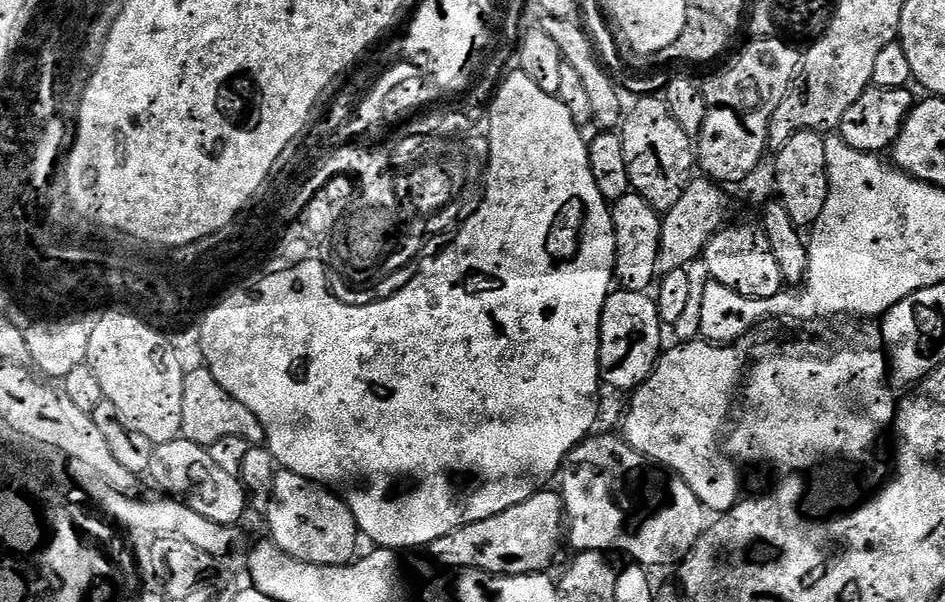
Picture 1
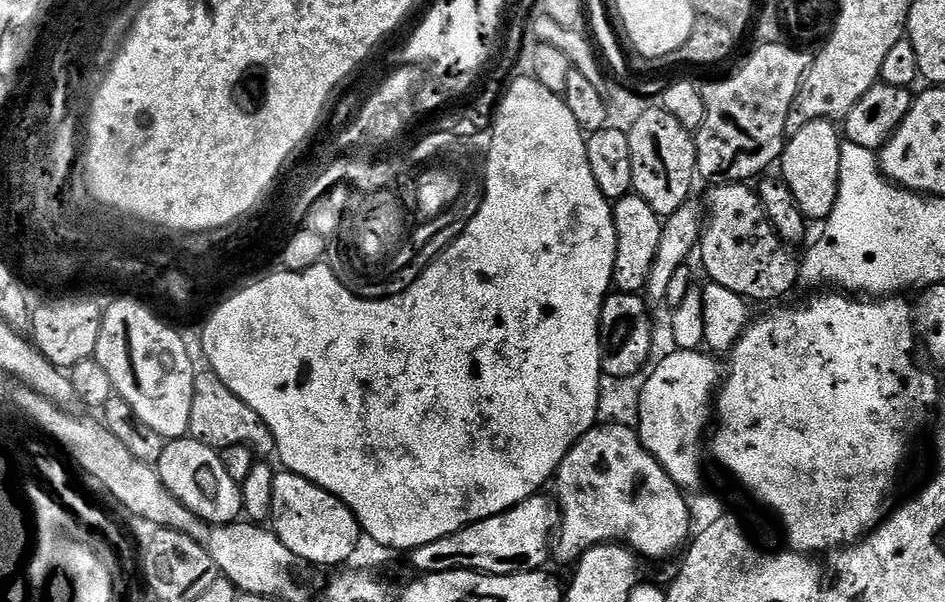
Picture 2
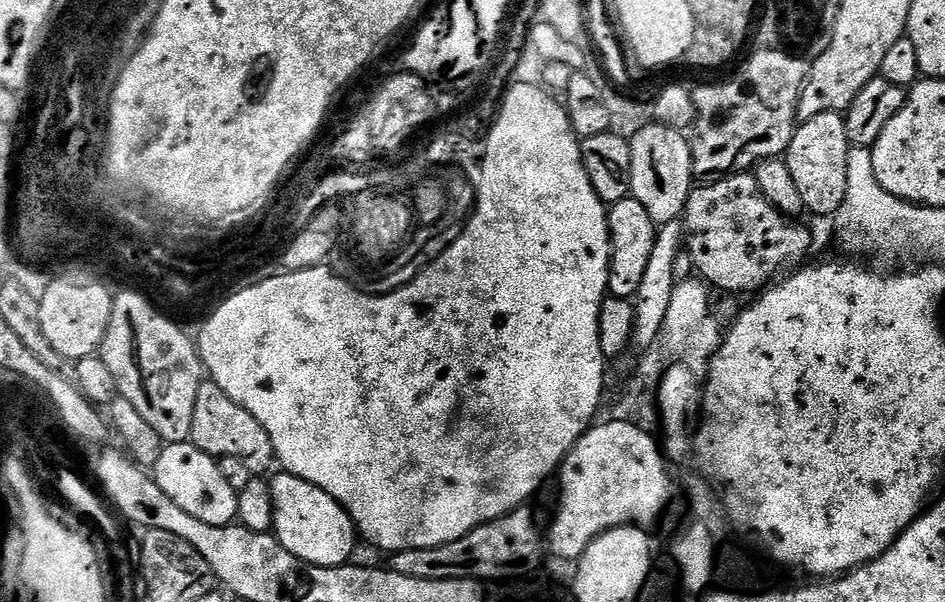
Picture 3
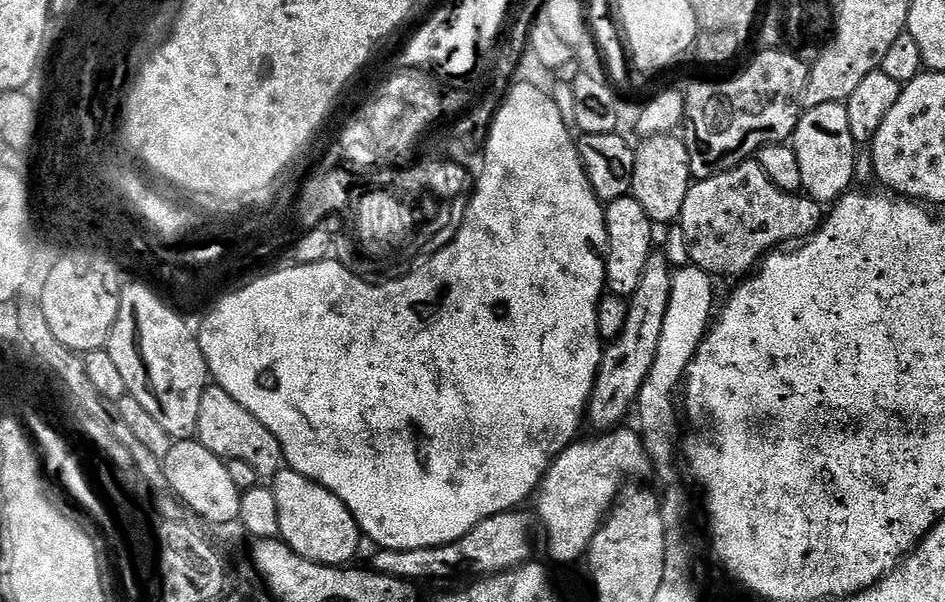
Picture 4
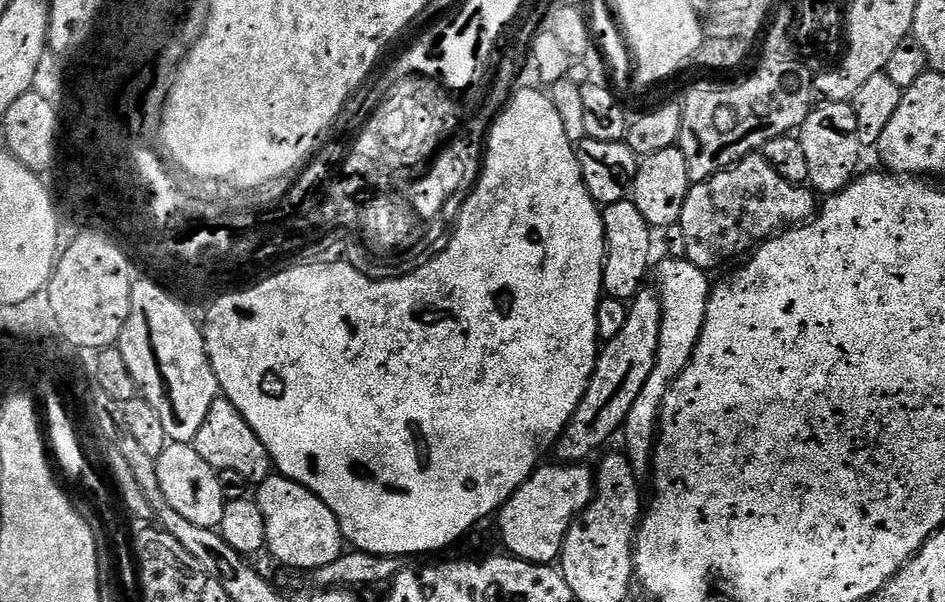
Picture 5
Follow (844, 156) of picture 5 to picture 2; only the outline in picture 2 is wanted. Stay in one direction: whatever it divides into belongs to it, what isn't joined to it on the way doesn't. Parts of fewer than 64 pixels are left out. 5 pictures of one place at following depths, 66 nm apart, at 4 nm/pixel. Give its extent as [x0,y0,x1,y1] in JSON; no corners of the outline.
[778,120,842,220]

